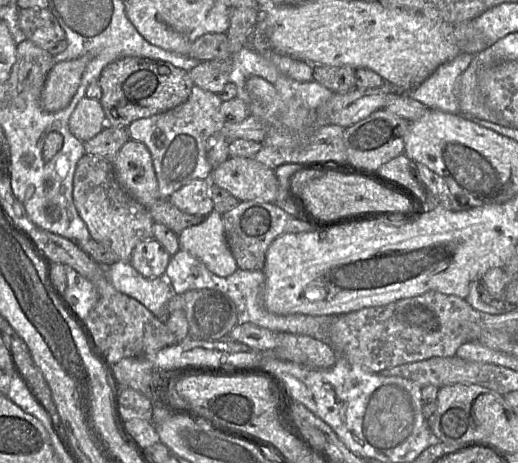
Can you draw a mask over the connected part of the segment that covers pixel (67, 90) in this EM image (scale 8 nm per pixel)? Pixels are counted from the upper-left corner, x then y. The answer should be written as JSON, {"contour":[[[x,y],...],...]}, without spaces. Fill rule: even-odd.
{"contour":[[[82,56],[54,64],[40,98],[44,110],[57,112],[69,105],[91,58],[92,56]]]}

